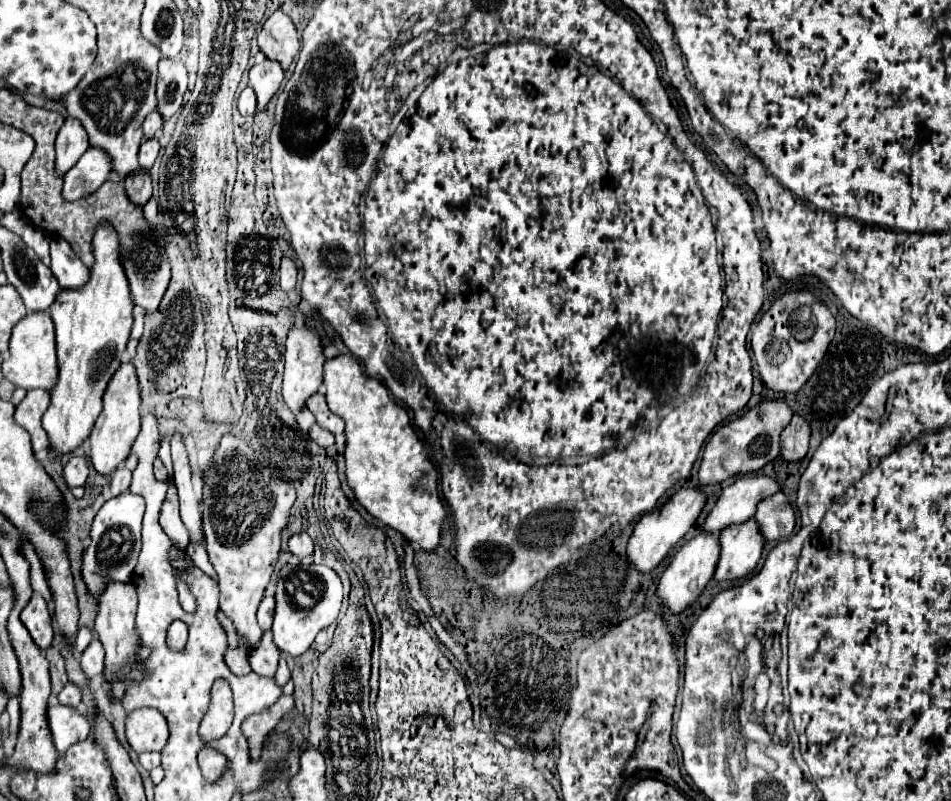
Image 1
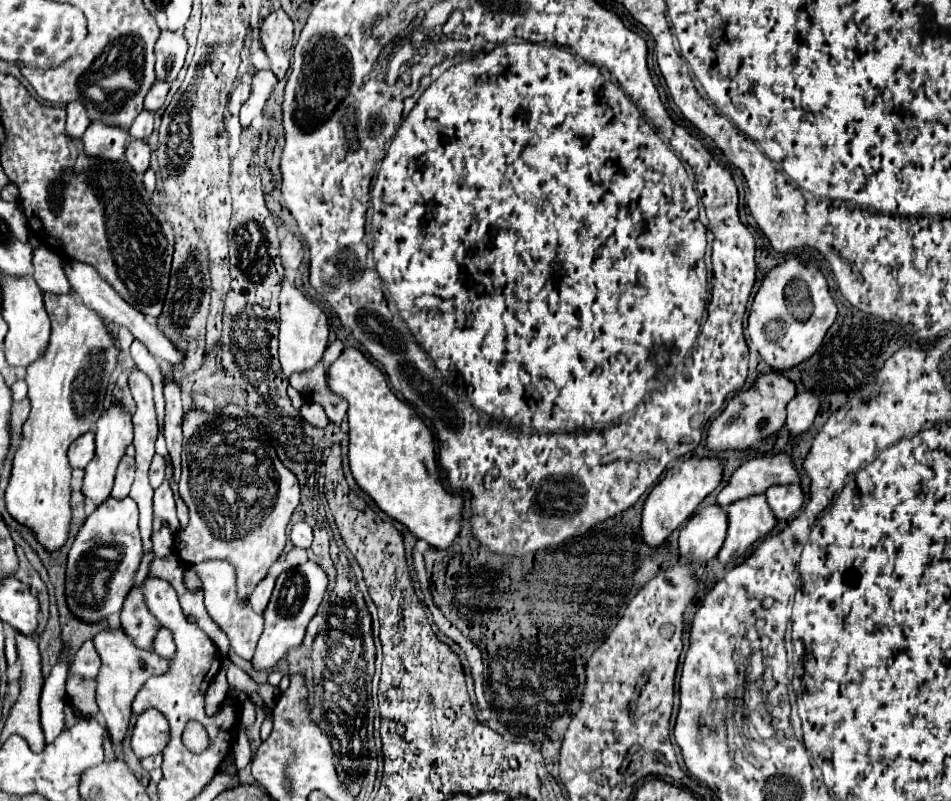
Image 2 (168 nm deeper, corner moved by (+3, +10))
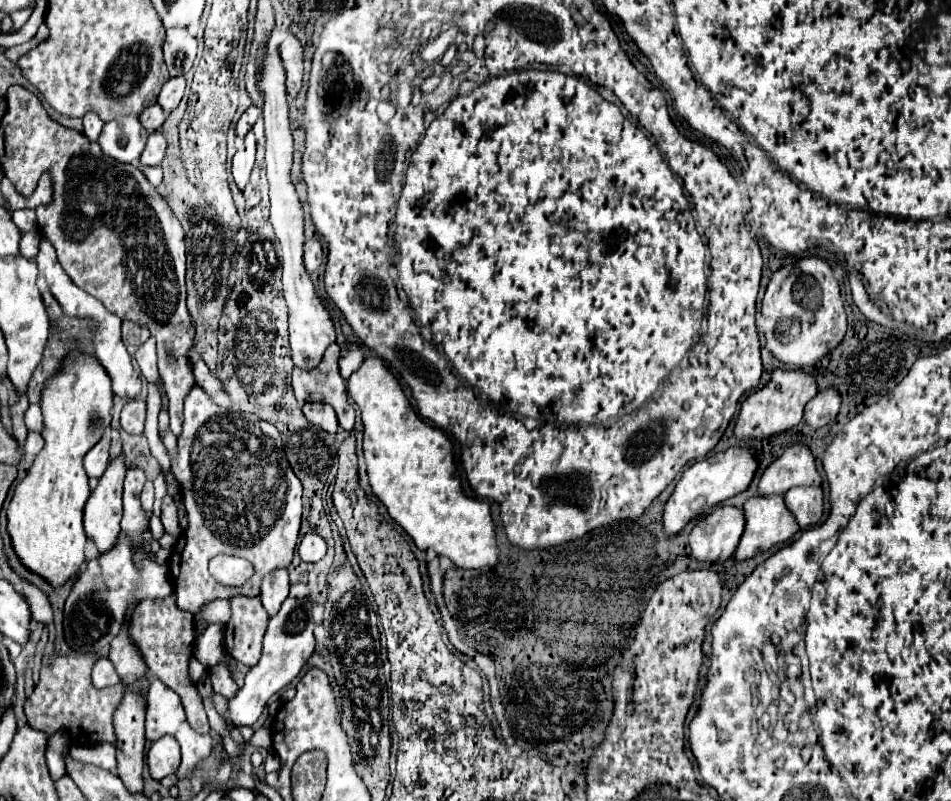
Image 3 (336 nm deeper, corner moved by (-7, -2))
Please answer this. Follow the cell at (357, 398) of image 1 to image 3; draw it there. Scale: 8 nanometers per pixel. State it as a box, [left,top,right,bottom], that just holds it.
[346,358,498,568]

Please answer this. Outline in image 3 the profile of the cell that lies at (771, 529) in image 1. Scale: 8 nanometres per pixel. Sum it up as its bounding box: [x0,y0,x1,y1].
[784,486,824,530]

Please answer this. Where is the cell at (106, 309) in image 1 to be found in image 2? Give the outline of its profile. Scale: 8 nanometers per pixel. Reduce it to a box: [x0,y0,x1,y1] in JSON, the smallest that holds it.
[6,294,118,552]

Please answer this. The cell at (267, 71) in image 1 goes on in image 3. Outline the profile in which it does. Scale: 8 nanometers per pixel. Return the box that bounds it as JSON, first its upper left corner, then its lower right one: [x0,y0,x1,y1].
[232,130,256,190]

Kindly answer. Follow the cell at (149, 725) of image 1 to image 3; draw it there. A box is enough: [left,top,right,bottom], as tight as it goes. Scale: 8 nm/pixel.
[146,736,180,780]

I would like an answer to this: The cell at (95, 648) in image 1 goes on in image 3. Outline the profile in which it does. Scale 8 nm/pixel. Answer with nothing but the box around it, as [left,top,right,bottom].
[92,658,120,688]

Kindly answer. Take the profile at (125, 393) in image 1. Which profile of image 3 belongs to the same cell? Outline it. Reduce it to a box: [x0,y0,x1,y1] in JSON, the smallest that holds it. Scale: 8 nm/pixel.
[84,454,128,552]

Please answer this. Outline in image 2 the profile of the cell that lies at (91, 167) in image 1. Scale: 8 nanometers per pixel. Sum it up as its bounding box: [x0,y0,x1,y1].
[82,120,130,160]

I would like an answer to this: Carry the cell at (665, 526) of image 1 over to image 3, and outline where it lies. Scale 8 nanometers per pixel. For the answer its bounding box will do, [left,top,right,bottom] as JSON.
[664,448,758,538]

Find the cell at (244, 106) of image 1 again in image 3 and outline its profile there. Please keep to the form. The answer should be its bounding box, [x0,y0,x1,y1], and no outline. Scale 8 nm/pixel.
[236,106,260,138]

